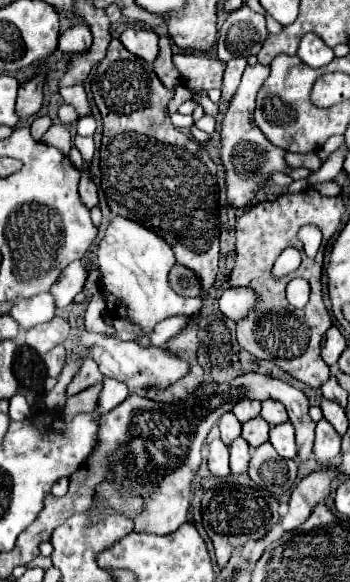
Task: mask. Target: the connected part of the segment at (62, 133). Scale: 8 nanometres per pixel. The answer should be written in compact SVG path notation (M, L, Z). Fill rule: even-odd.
M52 124L42 137L41 142L58 148L64 156L68 156L70 148L72 148L72 138L70 138L70 132L64 124Z

